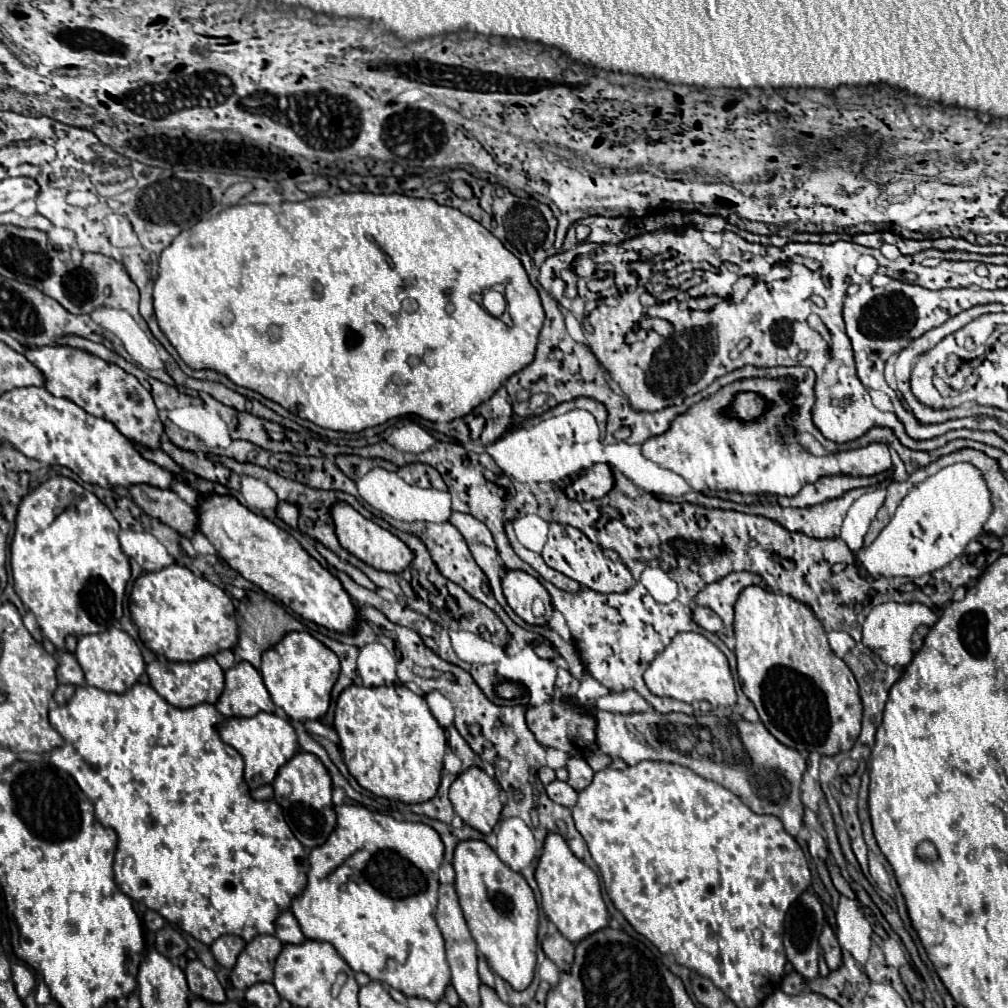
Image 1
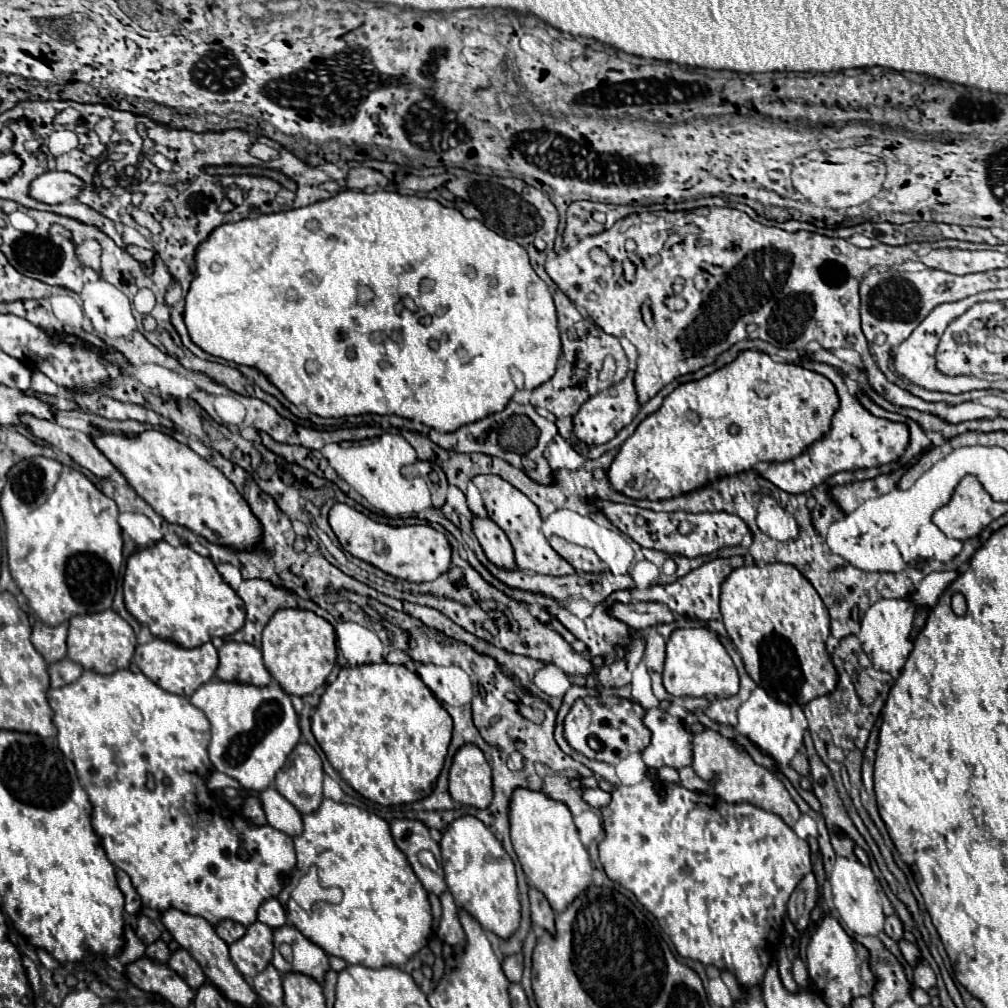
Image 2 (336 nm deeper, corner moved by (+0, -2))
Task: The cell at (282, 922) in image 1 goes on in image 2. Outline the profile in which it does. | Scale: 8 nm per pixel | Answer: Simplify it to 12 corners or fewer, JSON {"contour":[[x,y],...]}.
{"contour":[[273,897],[267,899],[257,919],[271,929],[283,927],[285,909]]}

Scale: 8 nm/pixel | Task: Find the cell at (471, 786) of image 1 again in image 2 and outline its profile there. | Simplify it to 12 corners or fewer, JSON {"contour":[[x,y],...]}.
{"contour":[[477,745],[453,755],[449,793],[485,809],[493,799],[491,765]]}

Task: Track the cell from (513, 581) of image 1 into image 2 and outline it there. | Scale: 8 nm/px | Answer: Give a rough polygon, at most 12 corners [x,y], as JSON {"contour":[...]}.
{"contour":[[489,517],[471,525],[489,561],[517,569],[511,543]]}

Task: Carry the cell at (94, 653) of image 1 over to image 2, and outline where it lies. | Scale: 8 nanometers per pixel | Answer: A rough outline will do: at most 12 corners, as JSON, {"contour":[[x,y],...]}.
{"contour":[[113,609],[69,619],[67,657],[127,669],[137,637]]}

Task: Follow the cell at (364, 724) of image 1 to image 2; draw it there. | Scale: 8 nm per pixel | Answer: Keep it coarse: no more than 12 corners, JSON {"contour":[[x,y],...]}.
{"contour":[[341,667],[311,717],[379,805],[431,795],[451,715],[419,675]]}

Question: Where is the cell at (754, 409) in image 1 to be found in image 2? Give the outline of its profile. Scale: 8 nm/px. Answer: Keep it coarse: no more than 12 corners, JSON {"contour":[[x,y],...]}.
{"contour":[[745,349],[619,447],[613,489],[661,501],[829,433],[827,377]]}

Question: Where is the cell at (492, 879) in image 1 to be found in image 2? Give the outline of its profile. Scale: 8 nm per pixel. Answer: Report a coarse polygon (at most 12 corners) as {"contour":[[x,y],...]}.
{"contour":[[463,815],[443,831],[445,881],[483,929],[521,919],[511,857]]}

